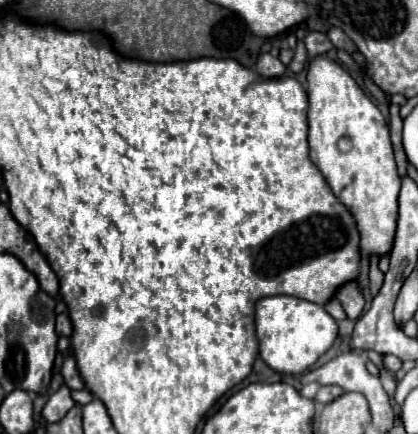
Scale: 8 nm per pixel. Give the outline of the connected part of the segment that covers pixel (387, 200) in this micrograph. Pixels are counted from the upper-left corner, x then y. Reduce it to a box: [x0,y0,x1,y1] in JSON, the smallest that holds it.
[308,55,400,253]

